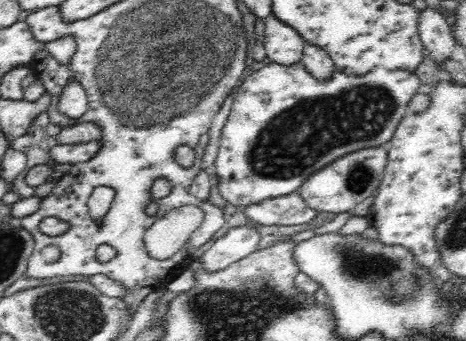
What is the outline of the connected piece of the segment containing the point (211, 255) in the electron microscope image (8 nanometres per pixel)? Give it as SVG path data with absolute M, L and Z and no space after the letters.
M249 225L235 226L203 254L208 268L225 268L230 263L241 260L256 252L264 240L262 231Z

